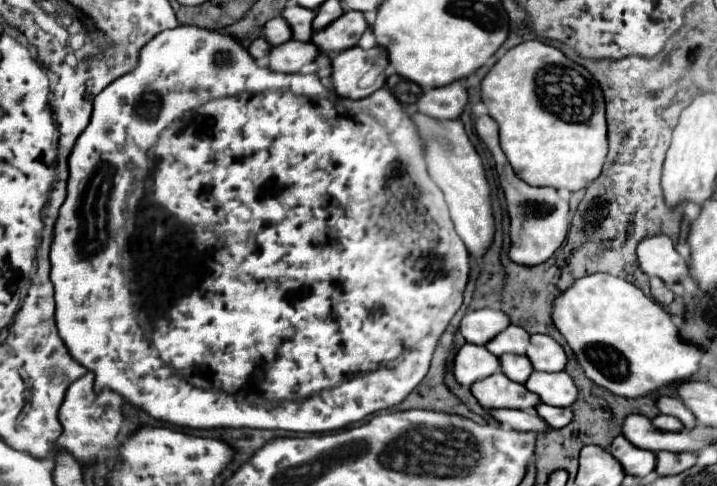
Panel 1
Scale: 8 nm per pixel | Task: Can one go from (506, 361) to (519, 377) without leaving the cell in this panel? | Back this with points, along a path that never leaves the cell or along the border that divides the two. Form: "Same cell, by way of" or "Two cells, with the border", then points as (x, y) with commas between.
Same cell, by way of (514, 369)

